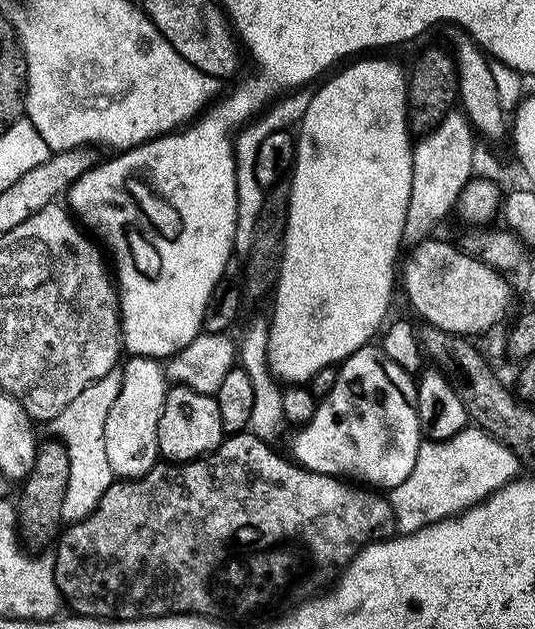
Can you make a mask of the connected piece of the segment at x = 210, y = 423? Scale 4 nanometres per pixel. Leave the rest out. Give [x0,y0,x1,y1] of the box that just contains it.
[157,386,225,462]

